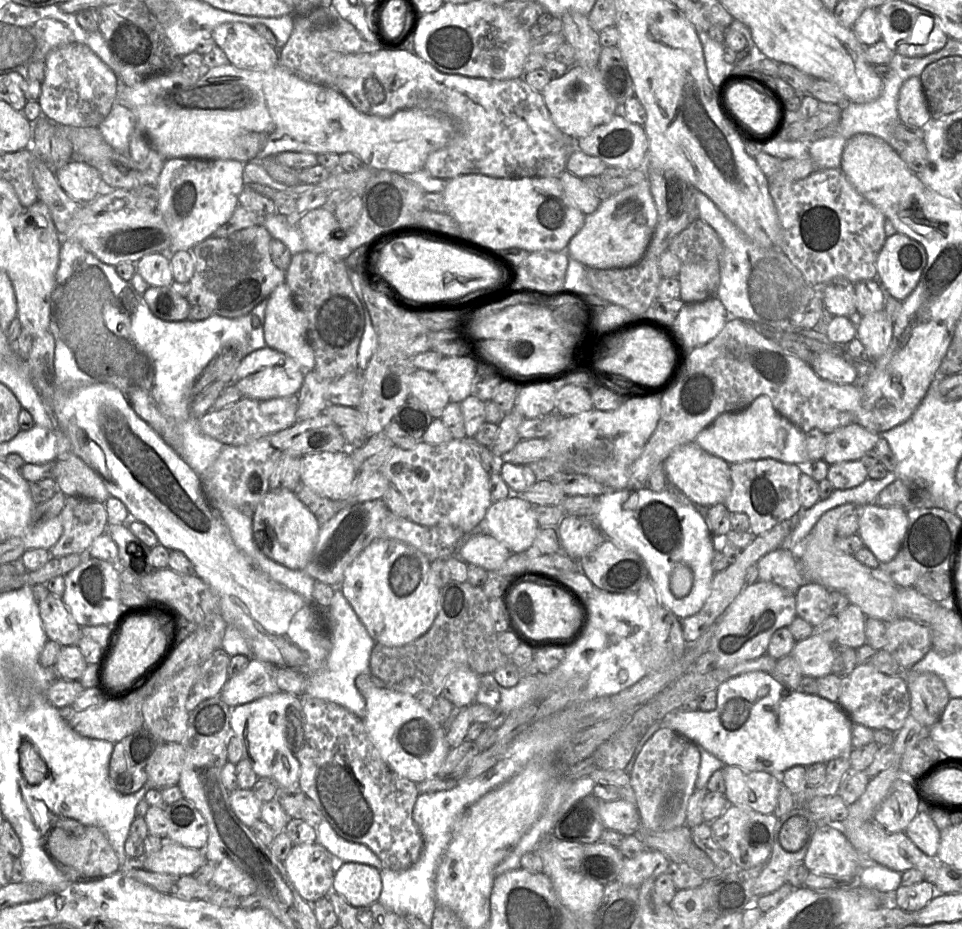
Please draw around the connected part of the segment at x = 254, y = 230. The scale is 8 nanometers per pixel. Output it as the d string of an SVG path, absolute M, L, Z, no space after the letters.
M252 226L227 237L210 237L191 249L195 260L187 300L224 318L237 319L249 314L259 303L285 282L286 272L272 261L272 236L263 226Z

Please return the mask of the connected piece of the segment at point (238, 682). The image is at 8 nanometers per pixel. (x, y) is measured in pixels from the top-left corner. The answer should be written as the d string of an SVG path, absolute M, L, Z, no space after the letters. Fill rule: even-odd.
M250 658L248 666L229 678L220 697L231 708L255 701L263 696L280 692L273 677L274 665Z

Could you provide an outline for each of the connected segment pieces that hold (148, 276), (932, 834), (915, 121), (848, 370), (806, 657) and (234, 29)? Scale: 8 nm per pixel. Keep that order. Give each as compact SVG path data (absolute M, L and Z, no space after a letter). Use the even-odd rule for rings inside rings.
M150 254L141 258L135 265L136 273L150 287L169 287L174 281L168 254Z
M921 810L905 829L905 834L927 856L936 857L940 844L940 830L928 810Z
M912 76L902 84L898 94L897 110L899 119L910 126L925 128L933 120L920 76Z
M814 353L811 367L822 379L837 384L854 384L859 381L857 370L845 359L828 353Z
M819 635L797 641L792 656L797 660L804 676L824 677L832 673L834 663L834 644L830 644Z
M230 22L216 26L212 31L212 38L226 54L230 64L240 69L265 71L278 64L279 49L271 46L254 27L241 23Z

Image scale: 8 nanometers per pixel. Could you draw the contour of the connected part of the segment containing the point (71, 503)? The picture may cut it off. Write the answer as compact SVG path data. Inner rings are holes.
M66 496L58 516L63 532L50 549L51 557L62 557L88 550L98 536L106 533L108 525L105 503L86 498Z

